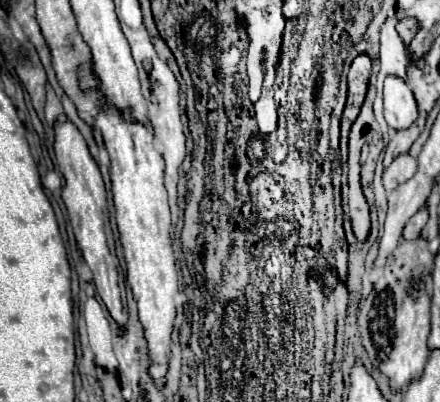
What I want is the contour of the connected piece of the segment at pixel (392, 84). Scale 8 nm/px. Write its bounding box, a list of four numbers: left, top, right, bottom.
[383,76,419,130]

